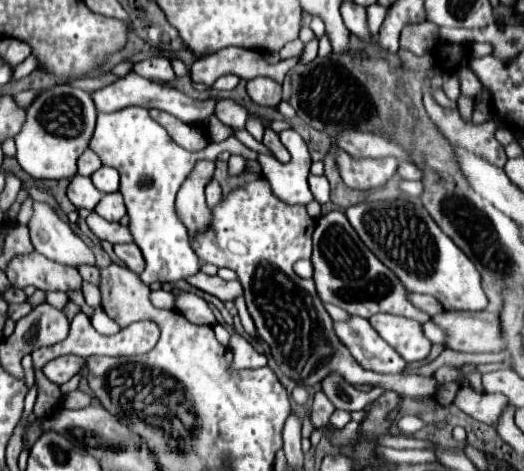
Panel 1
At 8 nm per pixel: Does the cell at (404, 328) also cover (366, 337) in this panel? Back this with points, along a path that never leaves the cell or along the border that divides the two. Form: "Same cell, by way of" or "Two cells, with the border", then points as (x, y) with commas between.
Two cells, with the border (369, 320), (371, 327), (373, 327), (373, 329), (375, 329), (375, 331), (395, 351), (397, 351), (397, 353), (406, 361), (406, 364)

